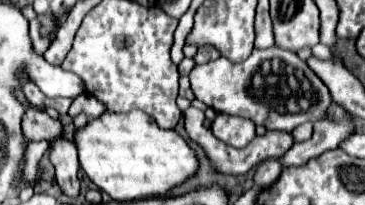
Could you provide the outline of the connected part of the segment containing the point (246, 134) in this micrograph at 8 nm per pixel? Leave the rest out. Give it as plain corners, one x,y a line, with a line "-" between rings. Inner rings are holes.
218,113
214,123
212,123
212,131
214,135
234,147
246,147
254,137
256,137
256,125
248,119
242,117
228,117

